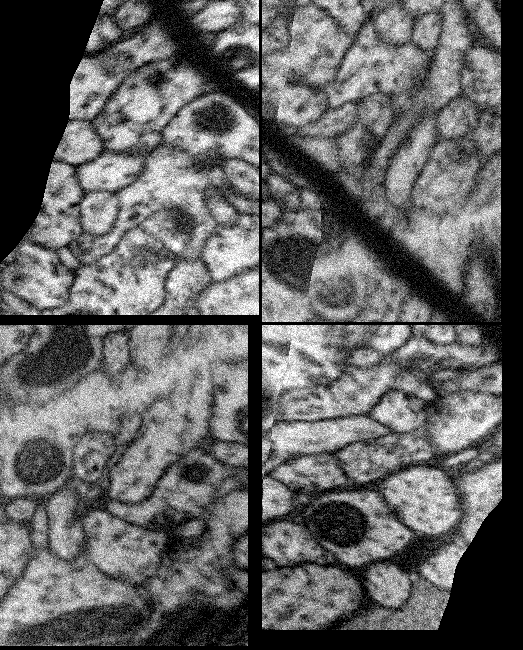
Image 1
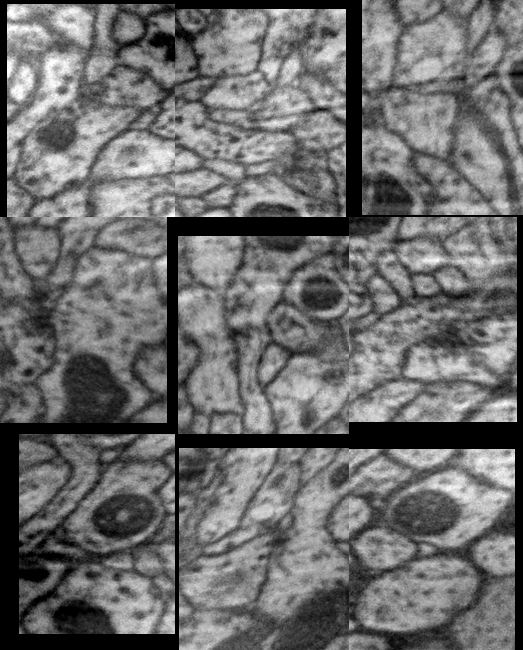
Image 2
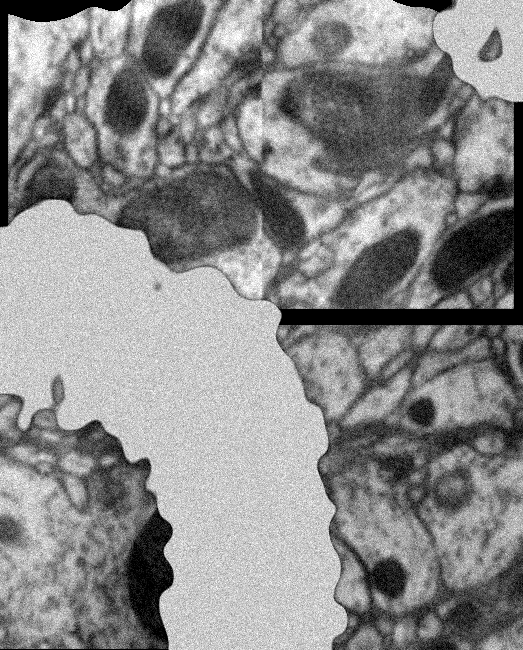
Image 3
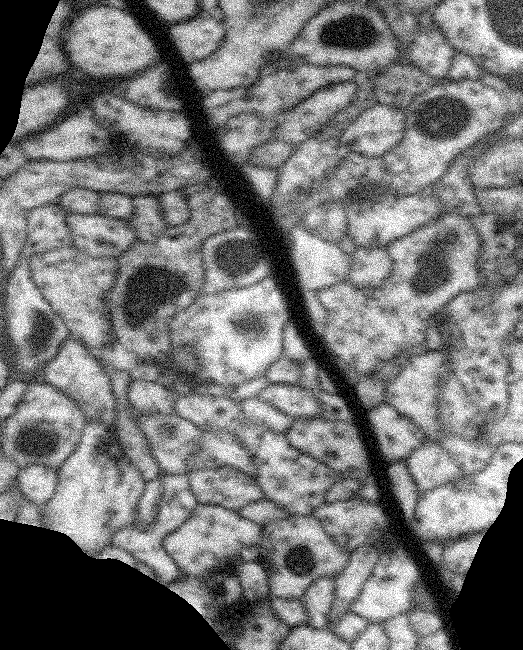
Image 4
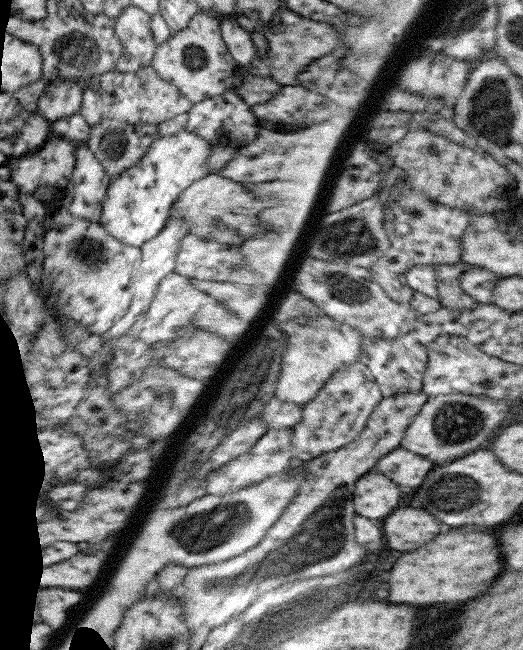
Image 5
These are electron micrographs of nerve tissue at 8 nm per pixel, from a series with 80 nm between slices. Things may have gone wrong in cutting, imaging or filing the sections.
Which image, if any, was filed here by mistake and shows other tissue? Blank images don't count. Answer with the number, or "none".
3

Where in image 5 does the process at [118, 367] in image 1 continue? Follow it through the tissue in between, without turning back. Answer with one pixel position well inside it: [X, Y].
[199, 354]

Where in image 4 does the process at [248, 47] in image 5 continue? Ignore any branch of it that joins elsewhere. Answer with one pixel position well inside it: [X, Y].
[253, 582]

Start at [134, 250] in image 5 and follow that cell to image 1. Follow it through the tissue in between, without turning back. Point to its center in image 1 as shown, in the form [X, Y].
[100, 211]

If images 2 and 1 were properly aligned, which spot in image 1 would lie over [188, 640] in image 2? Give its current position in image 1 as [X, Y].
[61, 591]

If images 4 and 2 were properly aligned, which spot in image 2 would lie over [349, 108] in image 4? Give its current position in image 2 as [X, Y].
[202, 522]

